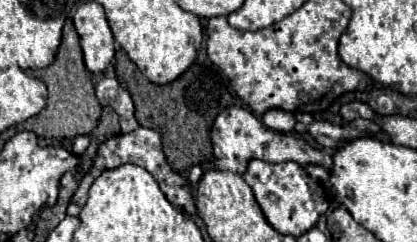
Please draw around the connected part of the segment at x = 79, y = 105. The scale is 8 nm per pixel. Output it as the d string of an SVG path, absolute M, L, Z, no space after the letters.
M70 19L64 25L62 43L60 43L60 49L58 49L54 63L44 67L44 69L30 71L30 75L46 83L48 105L40 115L18 125L16 131L26 129L26 131L32 131L32 133L36 133L40 137L48 137L48 139L74 139L78 135L90 135L96 129L100 115L102 115L102 105L94 95L94 85L92 85L90 73L84 65L82 49L80 49L80 43L78 43L78 33L76 33Z

